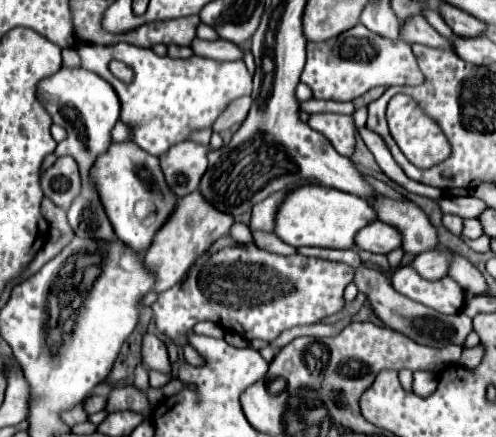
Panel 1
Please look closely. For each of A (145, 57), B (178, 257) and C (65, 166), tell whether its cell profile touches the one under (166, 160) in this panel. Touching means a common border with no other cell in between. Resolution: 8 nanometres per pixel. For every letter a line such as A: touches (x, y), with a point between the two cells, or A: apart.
A: touches (174, 144)
B: touches (188, 194)
C: apart

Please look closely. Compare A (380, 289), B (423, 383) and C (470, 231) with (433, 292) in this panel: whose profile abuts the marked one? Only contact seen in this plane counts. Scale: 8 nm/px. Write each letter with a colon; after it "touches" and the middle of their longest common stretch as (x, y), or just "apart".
A: touches (420, 302)
B: apart
C: apart

